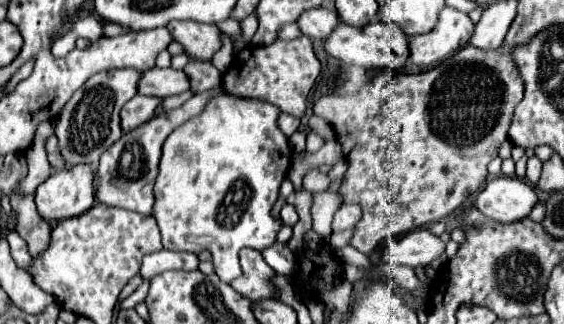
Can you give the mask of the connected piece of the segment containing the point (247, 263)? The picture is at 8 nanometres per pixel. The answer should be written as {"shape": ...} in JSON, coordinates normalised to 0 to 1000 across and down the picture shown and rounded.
{"shape":[[[431,765],[424,778],[424,796],[427,796],[431,852],[413,864],[410,883],[441,926],[463,926],[463,920],[488,914],[488,895],[477,877],[484,833],[470,815],[463,778],[456,778],[449,765]]]}

